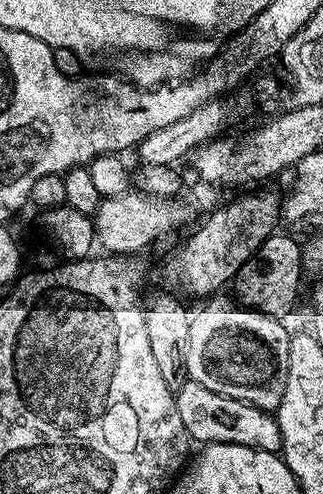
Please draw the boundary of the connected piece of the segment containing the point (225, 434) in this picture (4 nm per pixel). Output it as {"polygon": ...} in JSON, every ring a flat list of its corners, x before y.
{"polygon":[[190,378,179,384,175,391,175,400,177,413,188,435,196,444,224,443,245,445,249,449,258,451,282,452,283,438,279,420,272,412,258,411,248,403,242,403,233,397,225,397,221,393,213,393,213,389,205,389,205,385]]}

